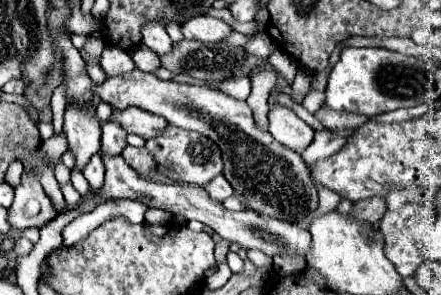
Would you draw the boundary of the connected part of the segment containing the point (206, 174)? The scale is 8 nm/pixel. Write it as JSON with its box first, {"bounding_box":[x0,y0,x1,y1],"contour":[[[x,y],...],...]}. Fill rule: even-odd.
{"bounding_box":[145,125,223,187],"contour":[[[167,125],[165,133],[161,133],[161,137],[147,139],[145,147],[153,155],[157,163],[157,171],[173,179],[175,183],[205,187],[209,181],[213,181],[213,177],[217,177],[223,171],[223,159],[221,159],[219,147],[209,137],[195,131],[185,131],[185,129]]]}

